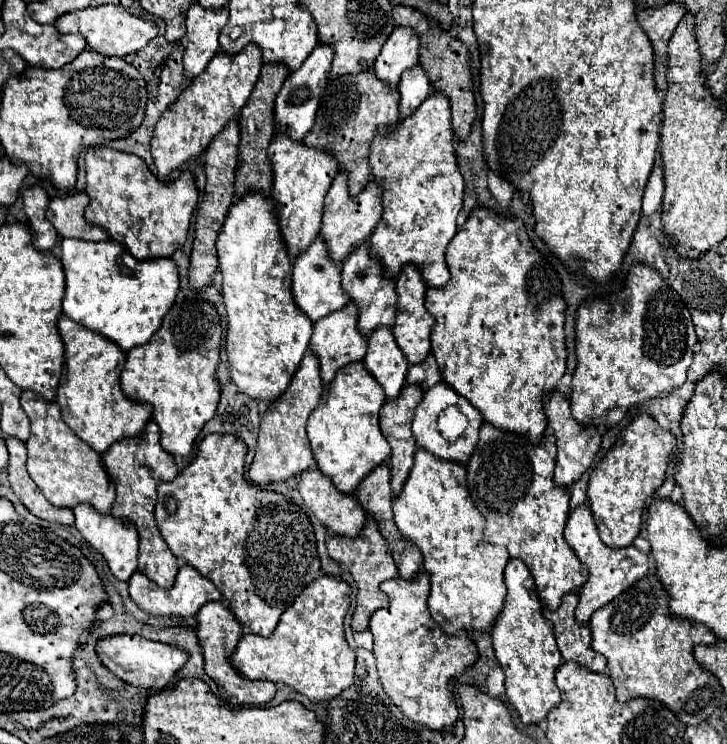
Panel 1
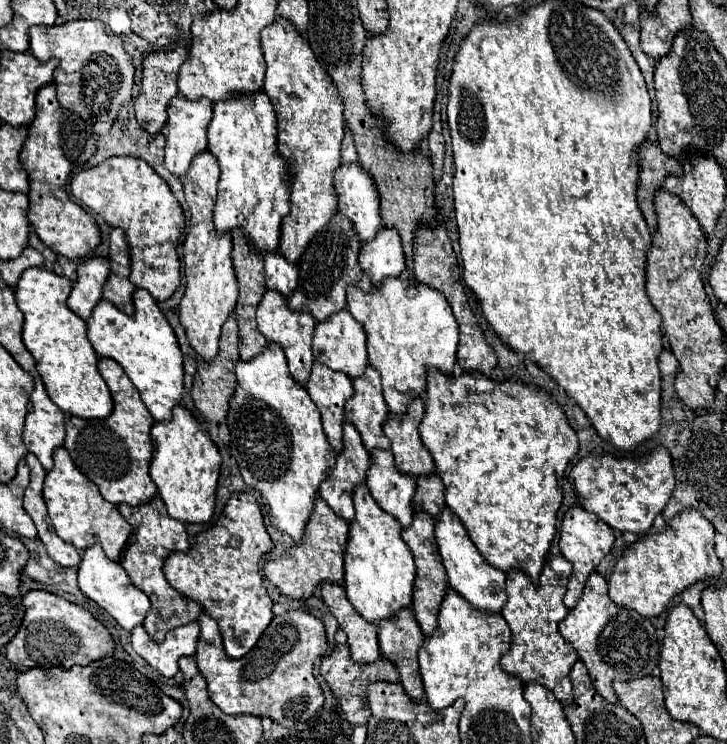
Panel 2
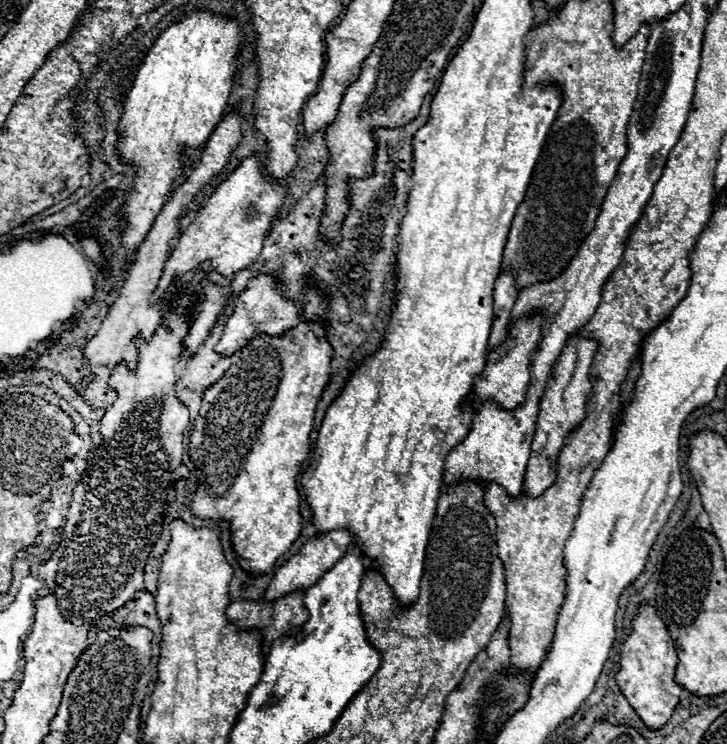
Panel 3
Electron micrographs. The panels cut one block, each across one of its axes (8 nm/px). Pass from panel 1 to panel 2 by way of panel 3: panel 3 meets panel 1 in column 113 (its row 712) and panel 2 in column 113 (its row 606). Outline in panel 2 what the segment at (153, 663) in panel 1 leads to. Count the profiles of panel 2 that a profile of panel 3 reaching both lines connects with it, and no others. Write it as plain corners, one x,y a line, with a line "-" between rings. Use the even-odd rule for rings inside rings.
32,590
24,596
24,622
14,640
6,644
6,658
22,668
52,668
62,666
70,668
74,664
88,666
94,660
100,660
114,652
114,640
106,626
98,622
88,610
84,610
78,604
72,604
60,596
54,596
44,590

